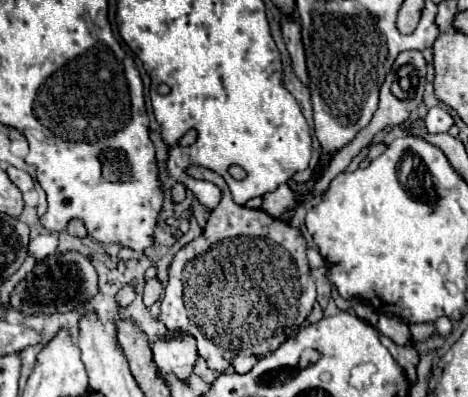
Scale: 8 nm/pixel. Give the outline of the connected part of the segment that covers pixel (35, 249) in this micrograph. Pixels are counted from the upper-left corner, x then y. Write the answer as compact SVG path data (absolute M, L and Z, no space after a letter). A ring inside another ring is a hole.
M48 233L48 235L38 235L36 239L30 241L30 245L28 245L28 255L34 255L36 261L42 261L42 259L46 259L48 255L56 253L56 243L58 243L58 239L56 239L56 235L52 235L52 233Z

